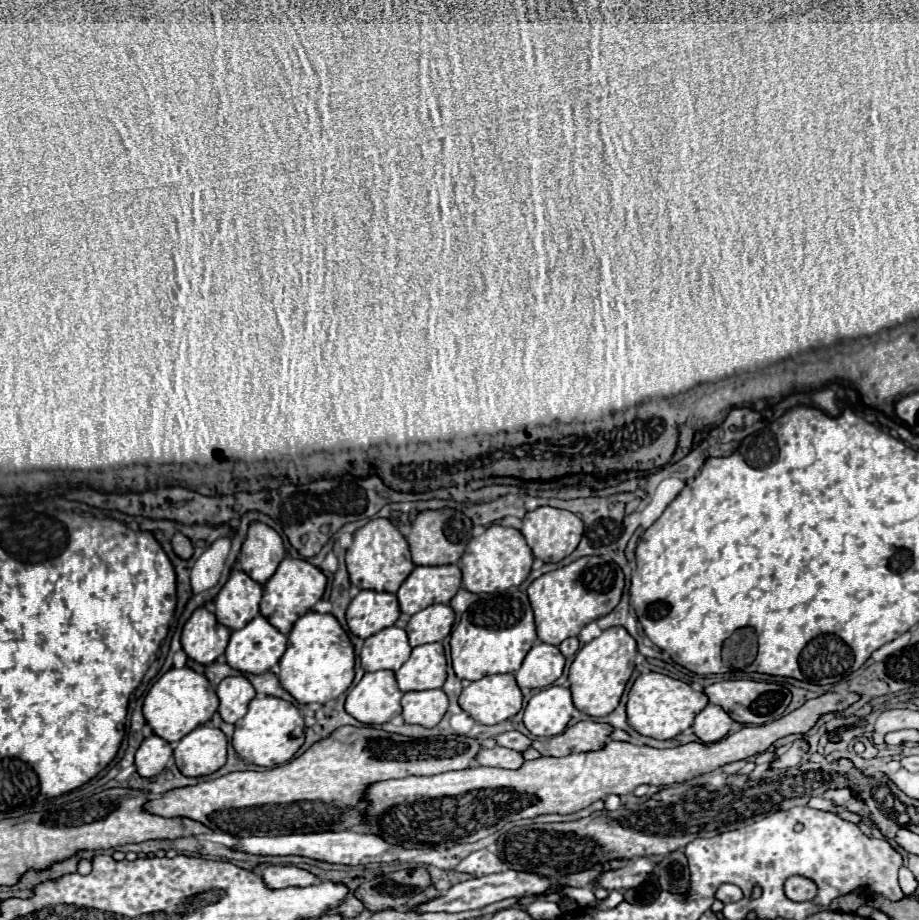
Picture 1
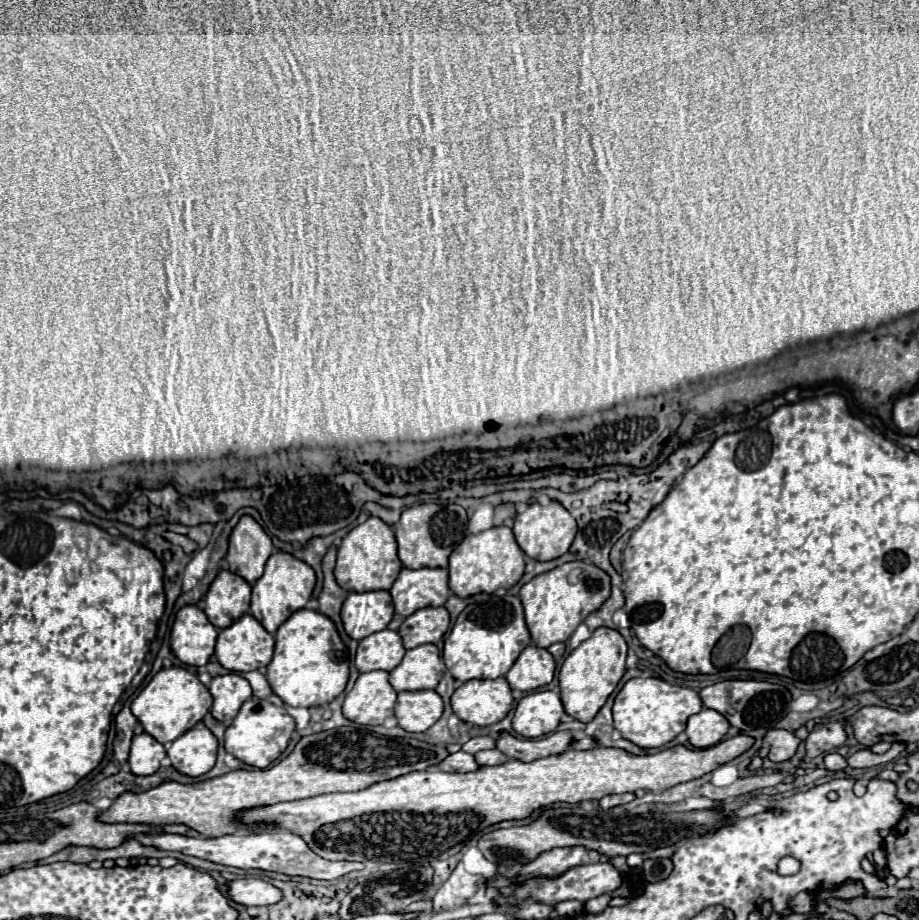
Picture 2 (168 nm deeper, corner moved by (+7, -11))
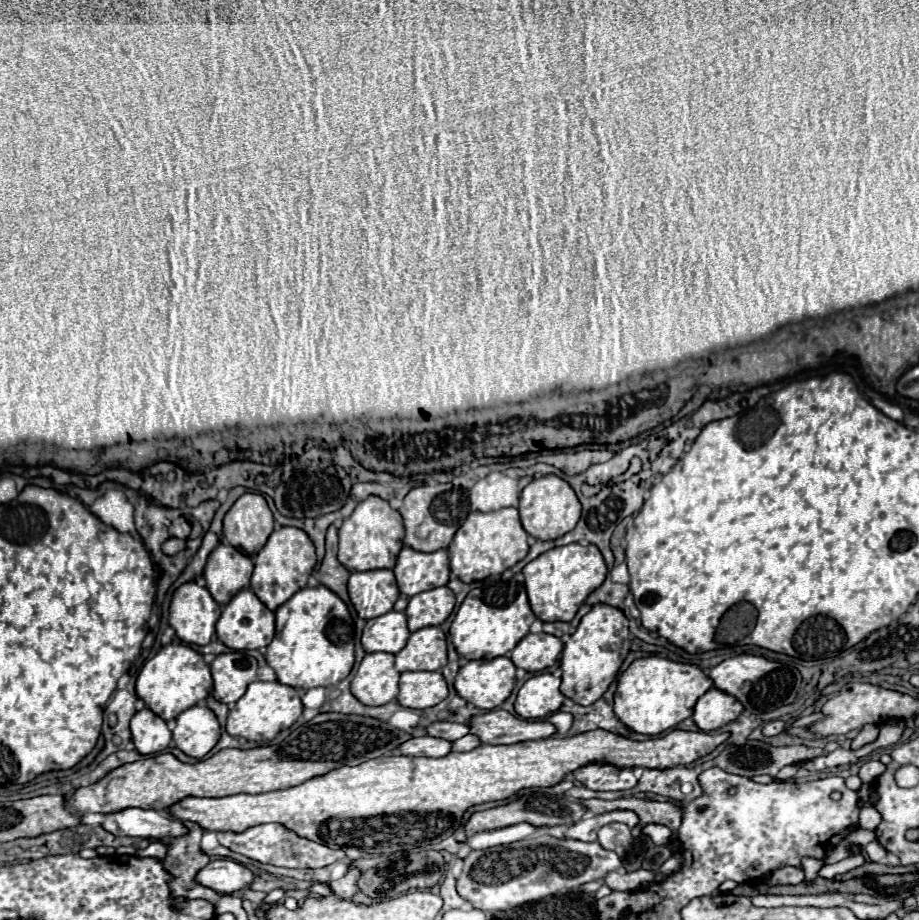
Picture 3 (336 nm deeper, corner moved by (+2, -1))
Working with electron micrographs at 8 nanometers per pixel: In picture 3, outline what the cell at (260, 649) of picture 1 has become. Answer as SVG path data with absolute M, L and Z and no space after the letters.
M242 589L222 607L222 615L216 621L216 635L226 647L234 651L262 649L274 637L274 613L250 589Z

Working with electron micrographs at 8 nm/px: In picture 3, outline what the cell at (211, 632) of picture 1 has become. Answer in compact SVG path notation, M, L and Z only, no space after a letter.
M188 581L172 593L168 623L184 643L206 645L214 639L214 625L220 613L222 607L212 599L208 589L196 581Z

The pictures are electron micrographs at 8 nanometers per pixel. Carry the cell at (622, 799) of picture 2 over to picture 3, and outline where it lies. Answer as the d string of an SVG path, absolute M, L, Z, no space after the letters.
M588 763L572 771L572 777L594 791L626 791L636 785L636 777L630 769L620 769L612 763Z

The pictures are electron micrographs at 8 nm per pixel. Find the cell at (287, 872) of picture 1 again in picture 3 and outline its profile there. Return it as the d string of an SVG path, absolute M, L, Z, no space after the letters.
M212 859L204 869L196 873L196 883L214 889L218 893L236 893L252 881L252 871L232 859Z

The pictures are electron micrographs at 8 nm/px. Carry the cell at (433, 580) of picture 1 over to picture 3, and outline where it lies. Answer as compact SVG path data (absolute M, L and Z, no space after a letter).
M404 545L394 565L394 575L400 593L406 597L446 585L450 577L448 553L446 549L422 553Z

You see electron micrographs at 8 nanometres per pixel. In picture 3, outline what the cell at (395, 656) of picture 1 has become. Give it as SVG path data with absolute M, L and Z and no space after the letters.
M388 611L380 617L368 619L362 635L362 647L368 653L384 651L398 653L410 637L406 627L406 615L400 611Z

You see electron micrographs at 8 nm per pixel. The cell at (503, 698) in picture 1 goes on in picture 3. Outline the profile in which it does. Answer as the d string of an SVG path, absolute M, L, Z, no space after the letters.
M508 657L468 661L460 667L454 687L462 699L490 711L502 705L514 689L514 663Z

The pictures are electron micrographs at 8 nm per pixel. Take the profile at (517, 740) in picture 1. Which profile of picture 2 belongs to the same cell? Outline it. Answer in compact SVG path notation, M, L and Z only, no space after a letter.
M473 737L463 745L465 753L477 753L481 749L495 749L495 739L491 739L491 737Z

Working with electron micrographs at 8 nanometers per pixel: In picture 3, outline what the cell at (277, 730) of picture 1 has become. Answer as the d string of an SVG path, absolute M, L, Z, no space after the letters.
M254 681L228 713L226 731L234 737L244 737L248 741L270 741L282 729L288 729L302 715L302 709L304 705L294 687L282 685L280 681Z

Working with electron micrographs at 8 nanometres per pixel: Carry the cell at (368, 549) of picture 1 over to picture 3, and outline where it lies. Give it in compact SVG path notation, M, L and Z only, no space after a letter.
M370 495L356 505L356 509L348 519L344 519L342 527L338 529L338 537L340 537L338 561L346 569L350 571L392 569L402 549L402 537L404 537L402 515L396 509L392 509L386 499Z

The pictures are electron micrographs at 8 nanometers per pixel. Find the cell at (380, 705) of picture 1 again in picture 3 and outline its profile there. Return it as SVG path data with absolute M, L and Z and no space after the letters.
M366 653L352 679L352 695L364 705L384 705L396 699L398 679L392 653Z

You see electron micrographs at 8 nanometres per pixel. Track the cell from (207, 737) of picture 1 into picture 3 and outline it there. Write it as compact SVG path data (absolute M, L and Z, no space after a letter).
M194 705L176 717L174 743L188 757L202 759L220 739L220 725L212 709Z

